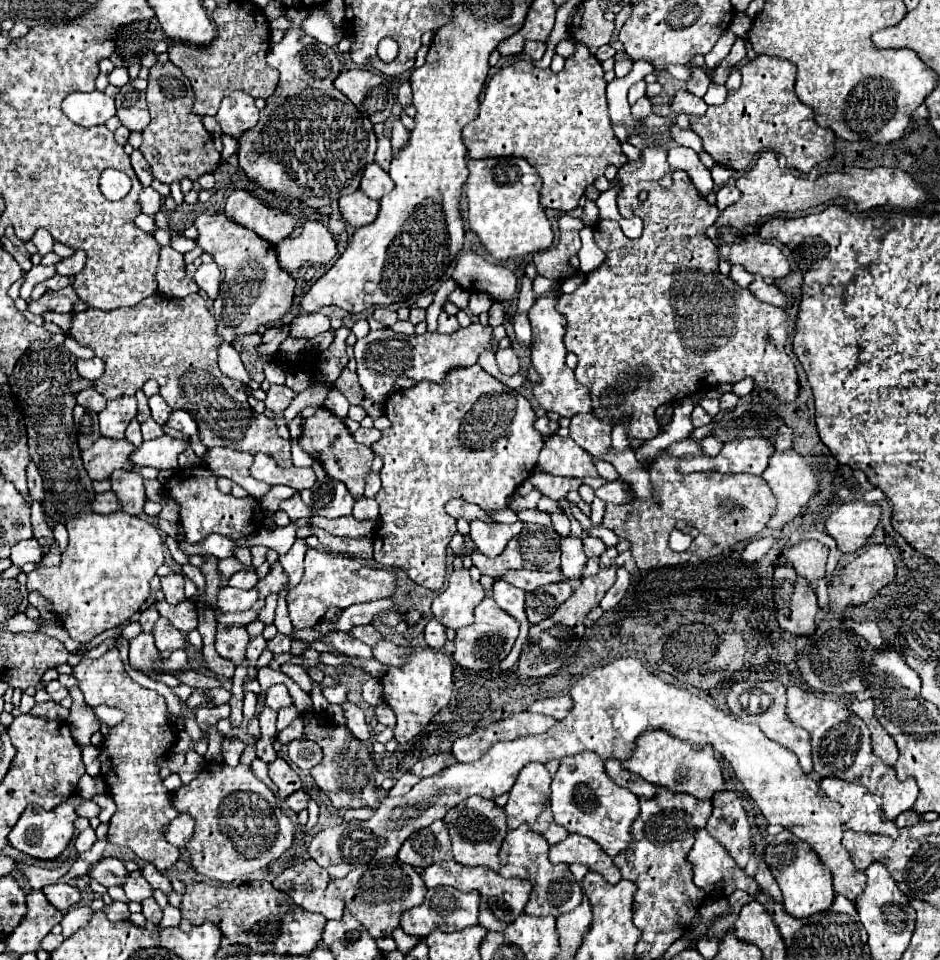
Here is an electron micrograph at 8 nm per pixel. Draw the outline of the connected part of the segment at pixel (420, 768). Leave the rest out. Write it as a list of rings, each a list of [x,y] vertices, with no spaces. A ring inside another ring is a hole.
[[[441,752],[441,754],[431,754],[427,758],[421,758],[413,768],[409,768],[407,772],[415,774],[415,776],[431,776],[435,772],[439,772],[441,768],[449,766],[455,762],[455,756],[453,754],[447,754],[447,752]]]

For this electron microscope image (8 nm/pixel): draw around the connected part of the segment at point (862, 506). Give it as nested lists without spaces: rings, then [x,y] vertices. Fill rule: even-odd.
[[[849,502],[829,516],[825,528],[827,534],[835,538],[839,550],[849,554],[857,552],[867,542],[867,538],[879,524],[879,518],[881,518],[879,504]]]

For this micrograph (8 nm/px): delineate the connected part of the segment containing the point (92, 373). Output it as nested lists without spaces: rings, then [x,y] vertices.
[[[97,356],[89,360],[77,360],[75,364],[77,364],[77,372],[87,380],[97,380],[99,376],[103,376],[103,370],[105,370],[105,364]]]

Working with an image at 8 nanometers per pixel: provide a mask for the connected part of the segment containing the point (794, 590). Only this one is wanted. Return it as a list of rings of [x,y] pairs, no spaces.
[[[777,566],[773,574],[773,600],[779,628],[793,636],[811,636],[817,628],[817,594],[809,582],[795,574],[793,566]]]

